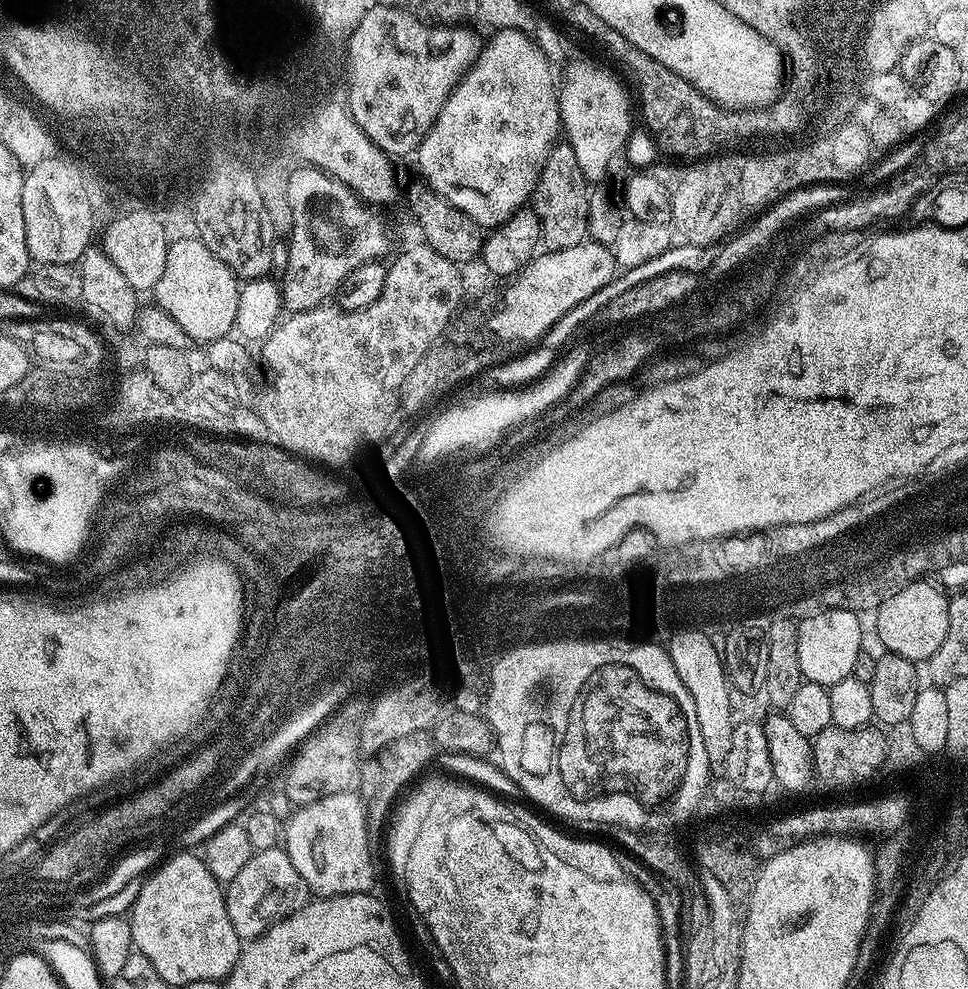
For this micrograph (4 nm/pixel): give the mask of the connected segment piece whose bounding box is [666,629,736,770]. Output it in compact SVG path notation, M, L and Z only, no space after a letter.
M701 629L682 630L667 637L666 647L682 686L694 698L694 711L698 714L698 730L702 730L702 746L706 746L709 769L723 769L730 758L730 742L734 738L736 720L730 706L730 685L724 672L721 649Z

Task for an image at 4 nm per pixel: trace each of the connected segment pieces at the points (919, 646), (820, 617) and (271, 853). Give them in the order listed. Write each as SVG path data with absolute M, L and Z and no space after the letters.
M919 582L906 586L875 609L876 636L884 643L884 652L893 652L913 662L927 662L942 646L948 629L949 597L935 583Z
M828 609L799 621L798 662L802 666L805 680L830 686L852 675L854 662L858 662L862 654L860 643L864 640L859 618L861 617L855 611Z
M280 846L253 853L237 877L225 887L224 893L230 924L244 942L260 937L271 925L298 911L309 899L305 880L295 869L287 851Z

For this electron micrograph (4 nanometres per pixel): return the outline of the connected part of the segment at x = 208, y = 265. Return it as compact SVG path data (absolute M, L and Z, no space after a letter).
M187 238L173 239L166 254L166 270L154 289L155 307L182 326L193 342L213 342L227 337L236 327L241 285L238 277L202 243Z

